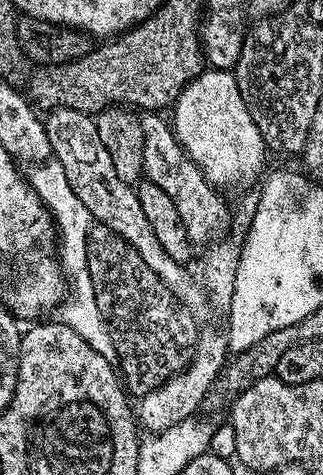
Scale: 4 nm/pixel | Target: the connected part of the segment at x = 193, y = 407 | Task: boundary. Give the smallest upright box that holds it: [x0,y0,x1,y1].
[136,332,229,434]

